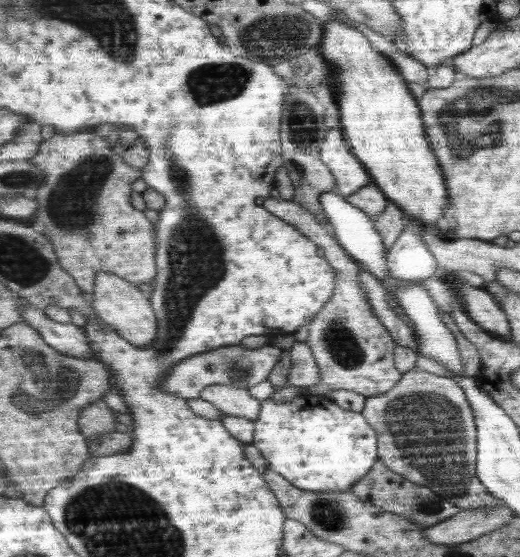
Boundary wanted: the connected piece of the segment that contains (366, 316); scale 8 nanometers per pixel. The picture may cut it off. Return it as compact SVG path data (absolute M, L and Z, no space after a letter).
M268 198L264 206L268 206L272 214L280 214L284 222L298 228L312 239L312 242L317 243L318 248L324 252L324 258L335 270L336 278L339 278L330 300L316 315L311 326L308 326L308 337L305 342L311 348L321 374L321 380L308 392L324 395L342 389L363 394L365 397L390 392L402 375L395 365L396 344L383 320L375 314L366 290L359 286L359 274L362 273L360 264L340 247L332 228L319 223L305 206L293 200L280 198Z

